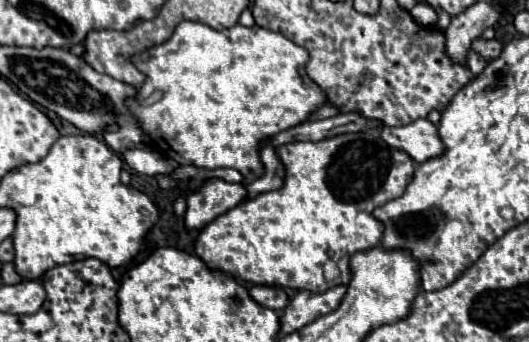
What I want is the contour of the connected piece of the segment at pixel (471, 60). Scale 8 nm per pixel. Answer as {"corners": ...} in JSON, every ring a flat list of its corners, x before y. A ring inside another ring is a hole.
{"corners":[[470,48,470,50,468,50,468,68,478,76,478,74,484,70,484,66,486,66,486,60]]}

